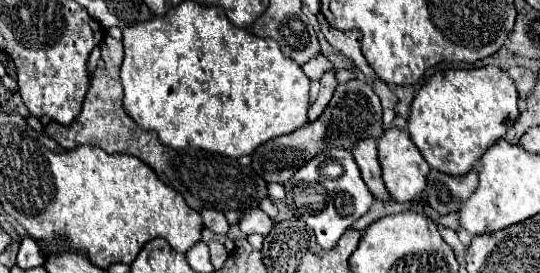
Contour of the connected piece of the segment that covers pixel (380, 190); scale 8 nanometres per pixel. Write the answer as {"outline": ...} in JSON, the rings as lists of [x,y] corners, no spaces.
{"outline":[[[361,140],[361,144],[357,144],[357,148],[353,148],[353,156],[355,156],[355,162],[357,162],[361,174],[363,174],[363,182],[373,192],[373,196],[381,202],[391,202],[393,198],[389,198],[389,192],[387,192],[383,178],[381,178],[377,142]]]}

